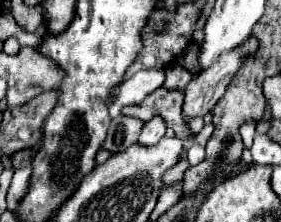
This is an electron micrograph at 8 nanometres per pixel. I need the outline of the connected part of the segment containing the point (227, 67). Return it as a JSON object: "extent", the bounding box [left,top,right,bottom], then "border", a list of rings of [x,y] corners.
{"extent":[183,38,257,124],"border":[[[249,38],[245,44],[241,44],[241,48],[223,52],[223,56],[219,56],[219,60],[211,64],[211,68],[203,70],[193,82],[187,84],[185,102],[183,102],[185,124],[189,122],[189,118],[205,116],[213,110],[213,106],[223,96],[227,84],[233,80],[235,72],[247,60],[247,56],[251,56],[255,46],[257,46],[257,40]]]}

